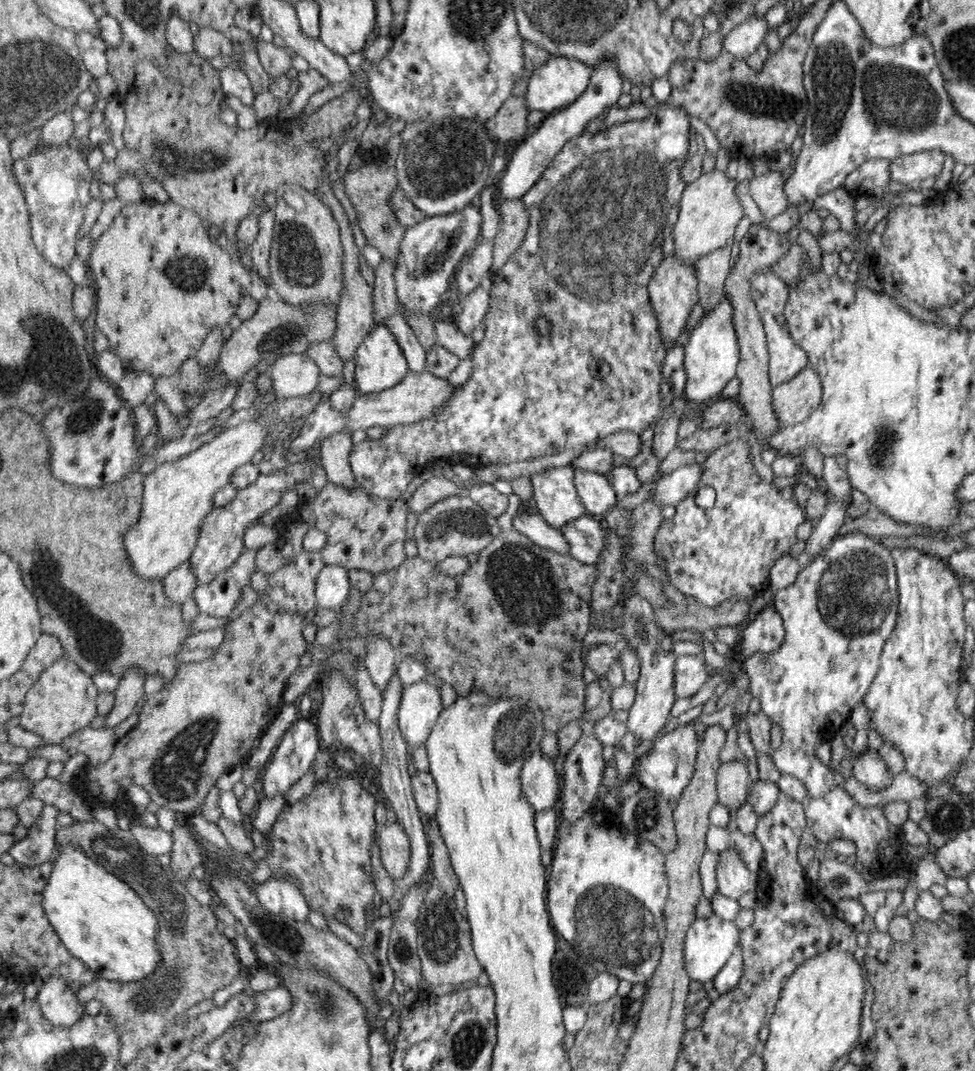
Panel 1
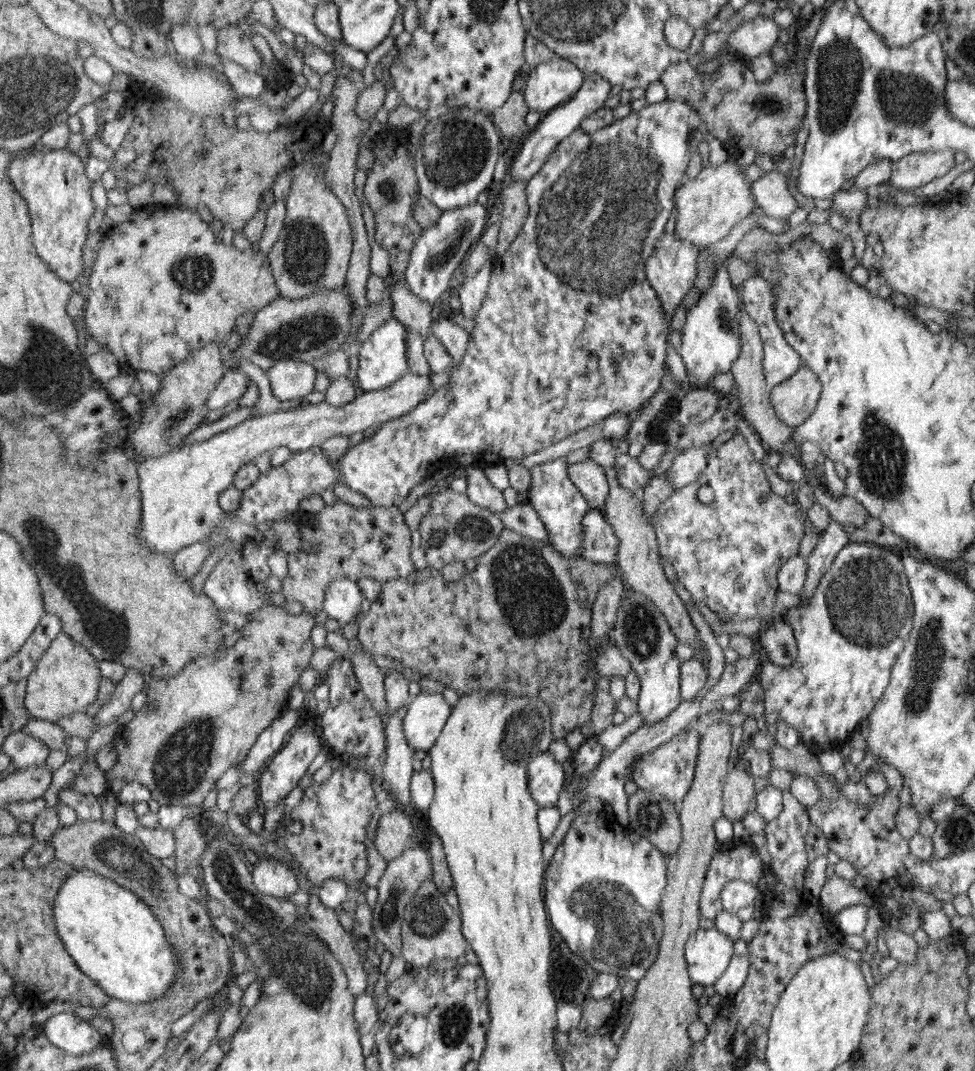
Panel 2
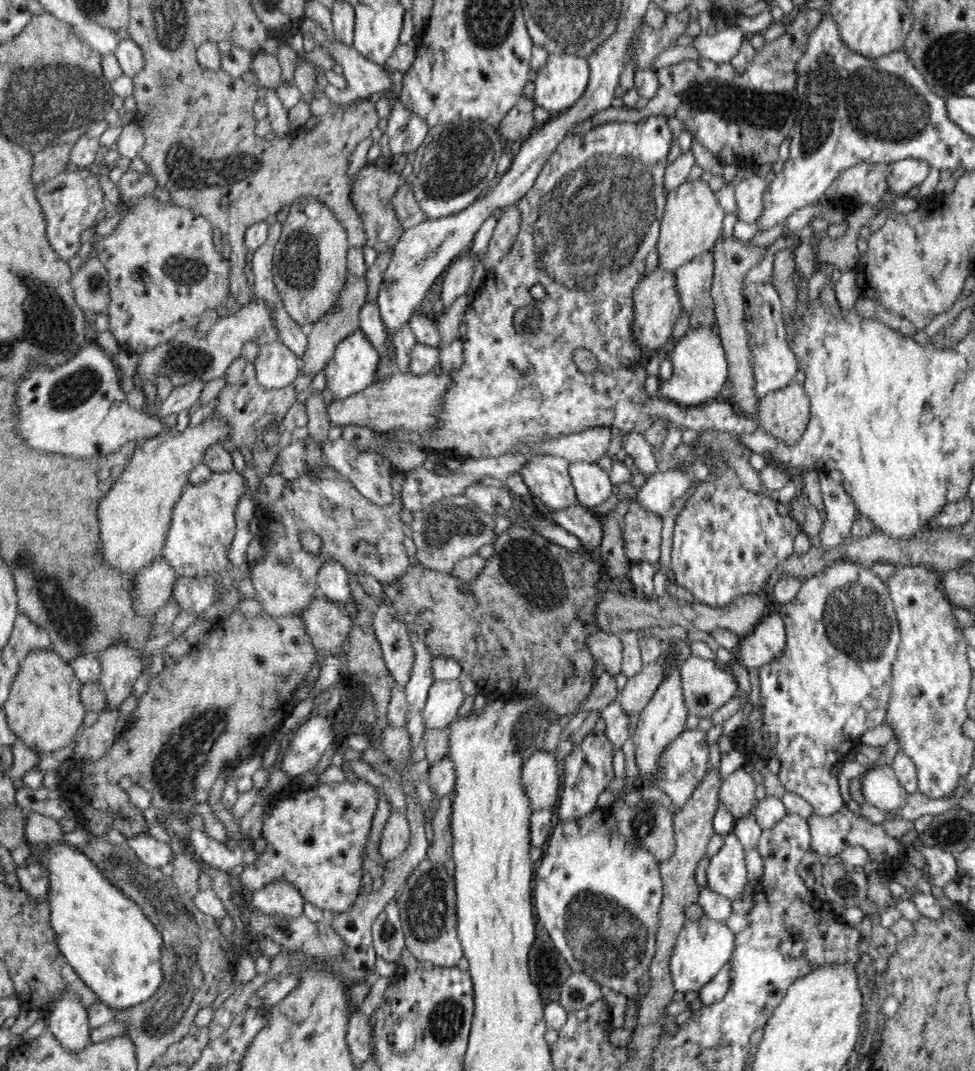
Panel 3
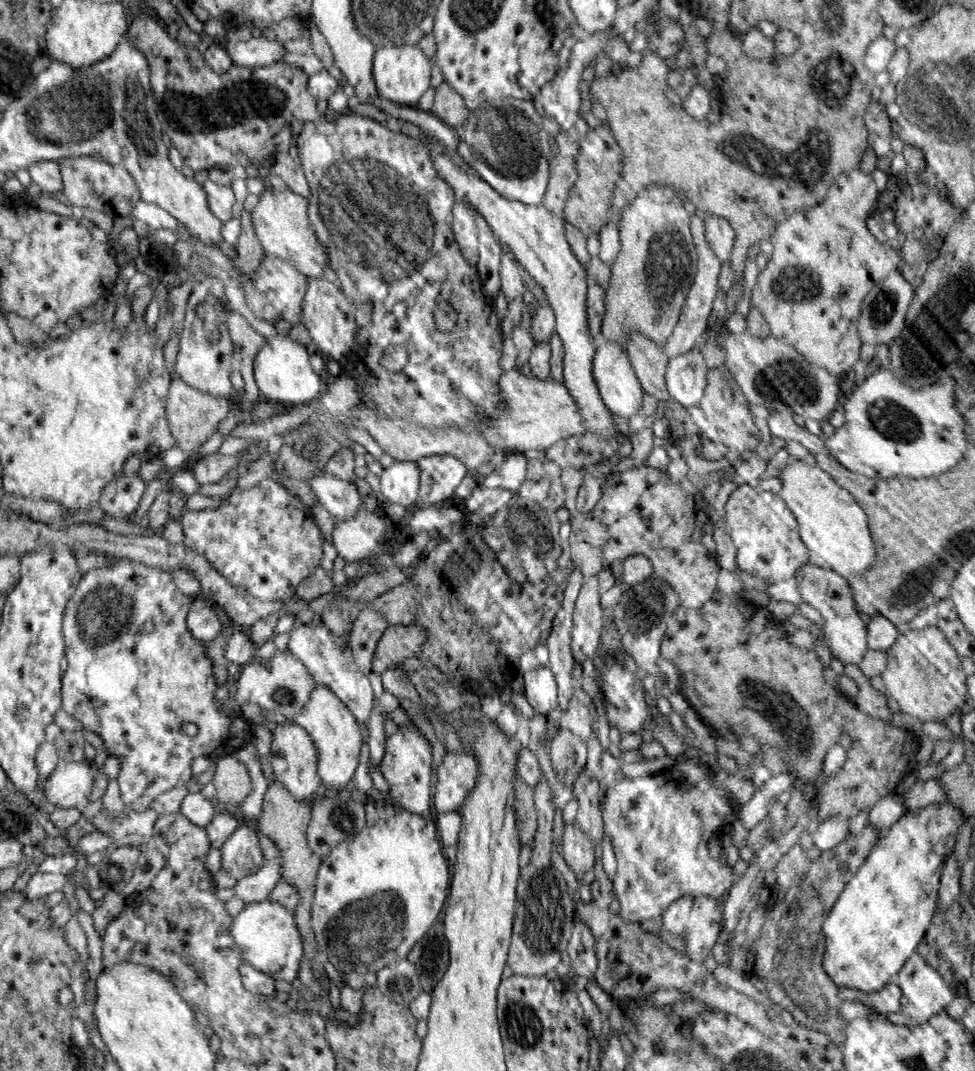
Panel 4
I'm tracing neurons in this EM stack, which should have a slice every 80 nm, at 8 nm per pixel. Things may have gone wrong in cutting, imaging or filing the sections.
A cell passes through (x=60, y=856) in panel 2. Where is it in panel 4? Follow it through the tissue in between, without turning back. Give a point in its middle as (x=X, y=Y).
(x=786, y=962)

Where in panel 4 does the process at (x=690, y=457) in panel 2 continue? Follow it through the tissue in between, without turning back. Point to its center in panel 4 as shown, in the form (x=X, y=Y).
(x=341, y=498)

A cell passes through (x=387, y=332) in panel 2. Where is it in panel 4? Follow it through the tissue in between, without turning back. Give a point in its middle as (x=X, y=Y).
(x=617, y=383)

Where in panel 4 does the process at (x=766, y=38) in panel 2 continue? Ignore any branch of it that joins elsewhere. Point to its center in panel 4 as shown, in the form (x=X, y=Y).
(x=257, y=53)

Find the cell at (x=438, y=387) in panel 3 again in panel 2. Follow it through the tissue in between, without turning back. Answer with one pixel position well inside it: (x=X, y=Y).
(x=178, y=492)

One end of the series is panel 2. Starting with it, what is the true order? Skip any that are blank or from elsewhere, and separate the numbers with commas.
2, 1, 3, 4

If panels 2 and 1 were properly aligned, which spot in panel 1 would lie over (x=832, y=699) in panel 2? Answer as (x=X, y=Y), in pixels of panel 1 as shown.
(x=820, y=688)

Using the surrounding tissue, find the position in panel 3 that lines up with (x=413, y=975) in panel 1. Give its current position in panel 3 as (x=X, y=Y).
(x=396, y=949)

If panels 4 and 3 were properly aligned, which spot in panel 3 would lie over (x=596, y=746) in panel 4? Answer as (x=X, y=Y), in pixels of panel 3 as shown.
(x=378, y=752)

